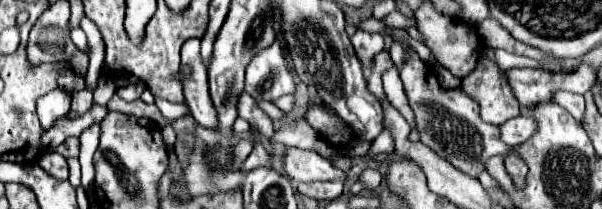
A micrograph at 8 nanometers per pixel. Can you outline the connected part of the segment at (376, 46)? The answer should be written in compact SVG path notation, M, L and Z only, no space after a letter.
M356 31L352 37L350 37L354 49L356 49L356 55L358 59L362 61L362 65L366 69L370 69L372 61L374 61L374 55L378 55L382 49L384 49L384 37L378 35L378 33L366 33L366 31Z

